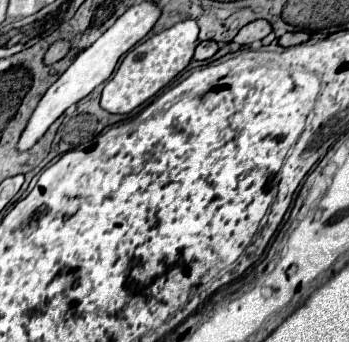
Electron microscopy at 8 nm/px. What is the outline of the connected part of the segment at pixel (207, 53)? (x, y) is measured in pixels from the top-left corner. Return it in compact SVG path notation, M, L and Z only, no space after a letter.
M203 41L203 43L199 43L197 45L197 49L195 49L195 59L197 61L207 61L207 59L211 59L215 53L217 53L217 43L215 41Z

